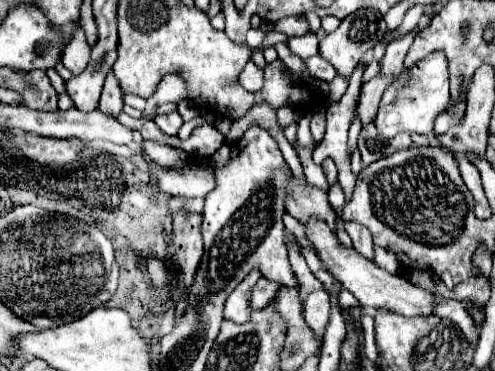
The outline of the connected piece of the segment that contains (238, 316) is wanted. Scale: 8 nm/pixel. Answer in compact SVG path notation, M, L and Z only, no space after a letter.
M244 281L228 295L226 307L224 307L224 319L234 323L250 321L250 291L252 291L252 285Z

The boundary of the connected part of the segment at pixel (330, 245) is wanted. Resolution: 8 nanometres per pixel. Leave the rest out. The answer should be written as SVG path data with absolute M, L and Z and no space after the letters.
M310 217L304 223L304 233L306 239L310 241L312 249L316 251L316 255L320 257L322 265L326 267L326 271L330 271L334 275L336 281L342 283L344 289L348 289L362 307L372 307L372 309L388 309L392 313L404 315L404 317L416 317L416 315L434 315L434 307L436 307L436 299L430 291L416 287L410 279L402 277L402 275L392 275L384 269L380 269L378 265L374 265L372 261L368 261L366 257L358 255L354 249L344 247L336 233L322 221L316 217Z

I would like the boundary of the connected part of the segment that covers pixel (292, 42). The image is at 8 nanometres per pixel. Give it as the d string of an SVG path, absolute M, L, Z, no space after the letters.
M310 33L310 35L304 35L304 37L288 37L286 45L288 45L290 51L294 51L294 55L308 59L308 57L318 53L318 35Z

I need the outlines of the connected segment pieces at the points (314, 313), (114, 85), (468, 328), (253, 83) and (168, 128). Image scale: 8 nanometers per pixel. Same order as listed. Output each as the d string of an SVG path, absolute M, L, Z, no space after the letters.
M322 289L312 291L306 299L306 323L314 331L314 337L318 341L324 339L328 321L330 321L330 295Z
M110 71L108 77L106 77L106 83L104 83L104 89L102 89L102 99L100 99L100 109L112 117L116 117L120 111L122 111L122 91L120 91L120 85L118 85L118 79L114 77L114 73Z
M436 295L436 299L438 299L438 303L442 303L442 305L436 307L436 313L440 317L448 317L450 321L454 321L462 329L464 337L468 339L468 343L476 343L478 341L478 329L476 329L472 317L468 315L468 311L464 309L464 303L444 299L444 297L438 297L438 295Z
M250 61L248 67L238 75L238 83L246 91L260 91L262 89L262 83L264 83L264 73Z
M176 110L170 113L170 115L158 115L158 117L154 119L154 123L160 127L160 131L162 131L162 133L166 133L166 135L169 136L174 136L177 135L183 124L183 120Z

